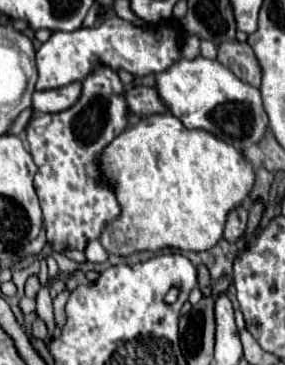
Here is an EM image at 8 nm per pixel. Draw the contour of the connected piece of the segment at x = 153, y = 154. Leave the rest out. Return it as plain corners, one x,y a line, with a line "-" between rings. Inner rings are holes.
168,112
148,116
140,124
122,132
104,150
100,164
104,178
116,188
116,196
122,206
122,214
104,228
100,238
108,254
114,256
130,256
134,252
162,248
192,252
214,248
224,234
228,214
244,204
256,178
252,162
248,162
238,148
226,144
214,134
208,134
206,130
188,130
176,116

